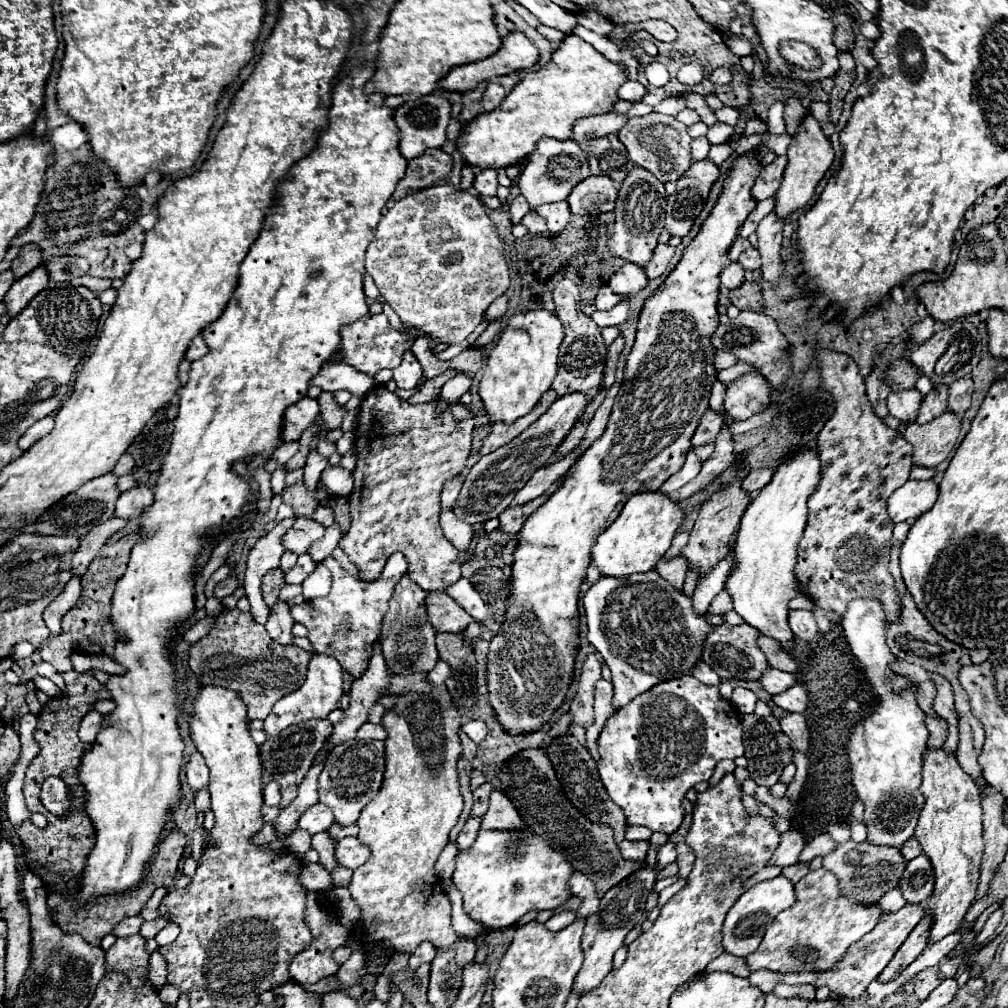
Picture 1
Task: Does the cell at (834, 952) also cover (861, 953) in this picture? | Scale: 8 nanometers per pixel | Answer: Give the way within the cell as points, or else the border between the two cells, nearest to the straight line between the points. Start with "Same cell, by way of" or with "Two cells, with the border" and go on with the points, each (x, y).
Two cells, with the border (827, 971), (835, 968), (836, 964), (839, 964), (840, 960), (844, 959), (846, 952), (851, 949), (852, 944), (858, 943), (858, 940), (866, 935)

